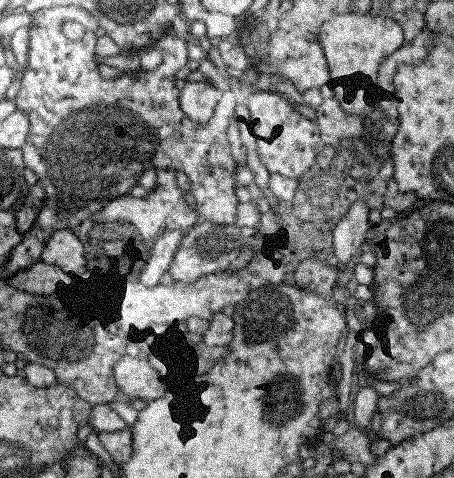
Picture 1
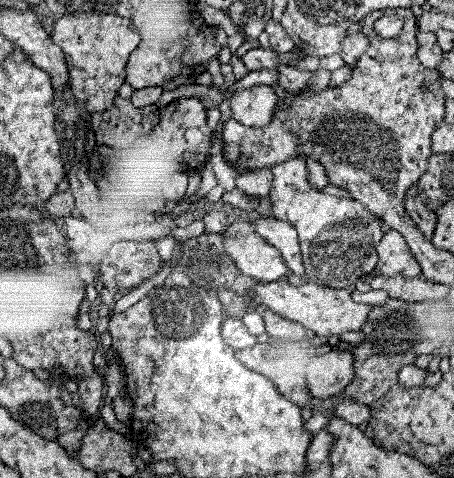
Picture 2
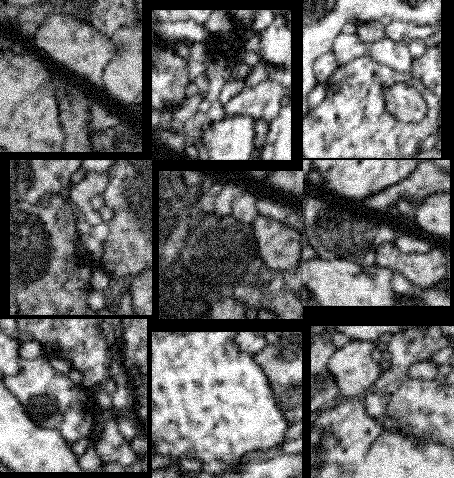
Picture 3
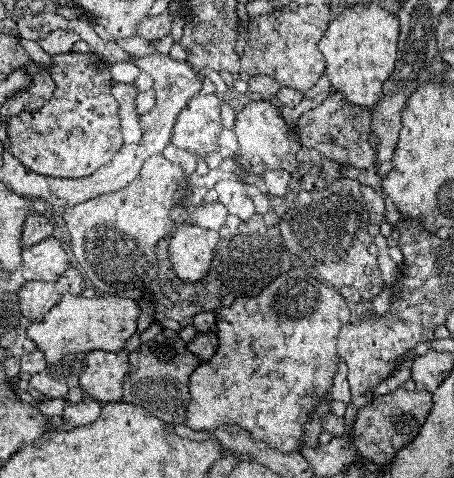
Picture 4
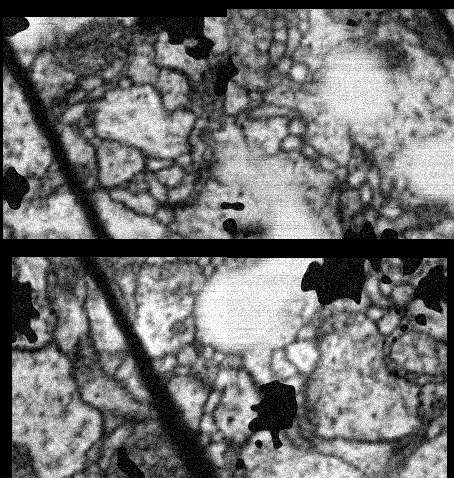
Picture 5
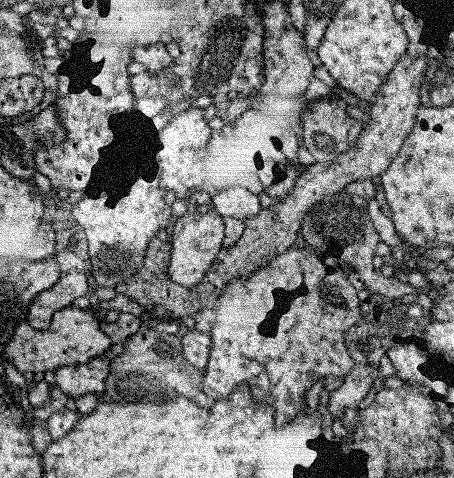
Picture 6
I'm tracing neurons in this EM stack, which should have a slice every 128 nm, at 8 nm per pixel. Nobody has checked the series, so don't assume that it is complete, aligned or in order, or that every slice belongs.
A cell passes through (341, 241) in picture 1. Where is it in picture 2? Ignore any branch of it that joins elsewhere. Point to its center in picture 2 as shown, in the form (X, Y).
(72, 122)

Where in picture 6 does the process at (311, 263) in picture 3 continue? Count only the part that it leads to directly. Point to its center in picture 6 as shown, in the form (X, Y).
(74, 337)

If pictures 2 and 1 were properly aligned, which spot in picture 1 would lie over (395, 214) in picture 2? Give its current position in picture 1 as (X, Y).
(58, 214)

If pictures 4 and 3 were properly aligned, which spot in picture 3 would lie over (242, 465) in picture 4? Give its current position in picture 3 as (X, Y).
(214, 470)

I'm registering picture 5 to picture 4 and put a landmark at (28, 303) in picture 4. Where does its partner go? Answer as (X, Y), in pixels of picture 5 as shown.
(189, 87)

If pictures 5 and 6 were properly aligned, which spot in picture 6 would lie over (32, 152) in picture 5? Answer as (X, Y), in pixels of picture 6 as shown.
(214, 383)

